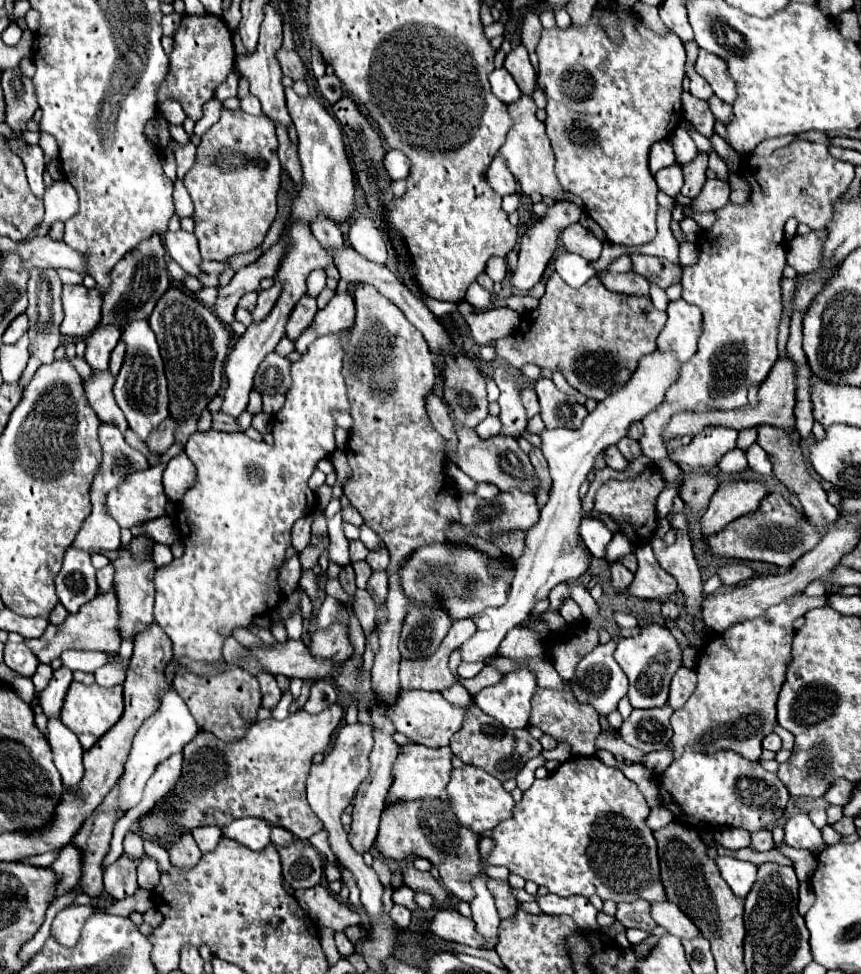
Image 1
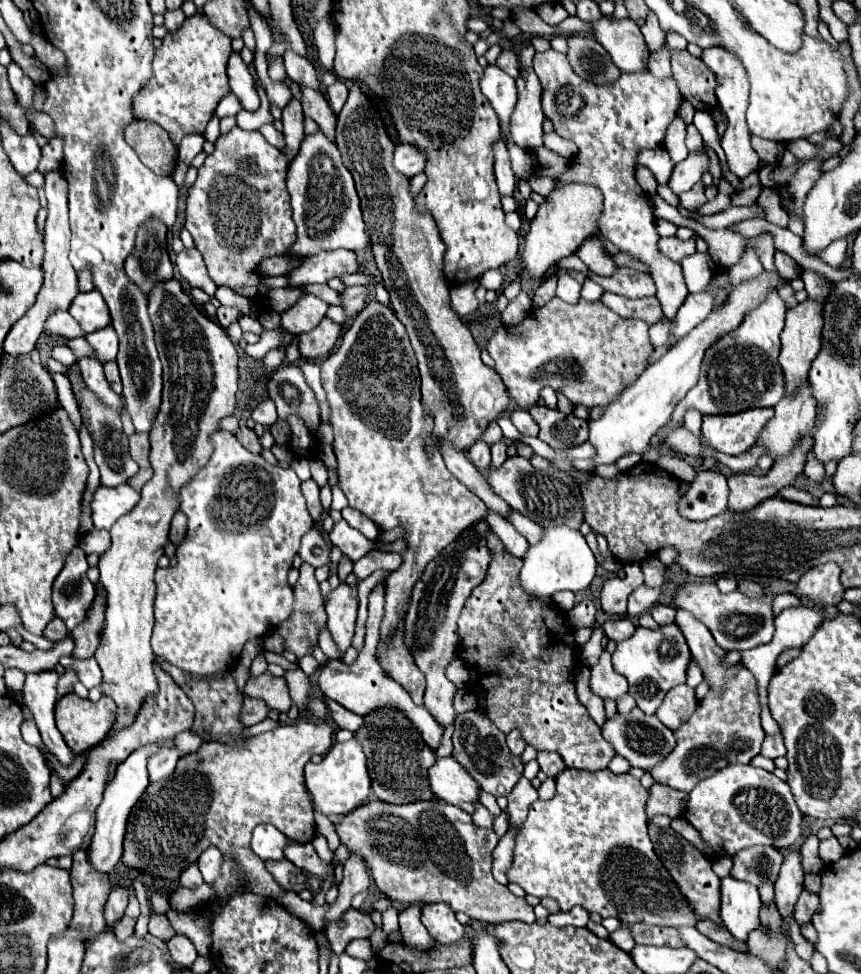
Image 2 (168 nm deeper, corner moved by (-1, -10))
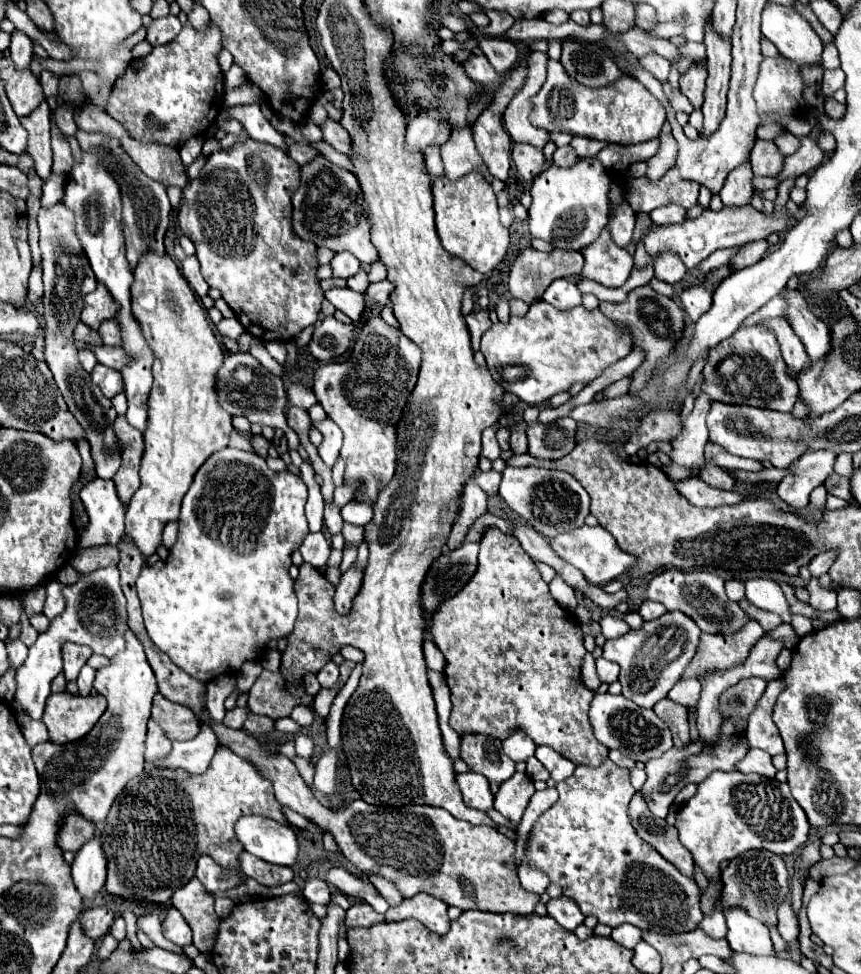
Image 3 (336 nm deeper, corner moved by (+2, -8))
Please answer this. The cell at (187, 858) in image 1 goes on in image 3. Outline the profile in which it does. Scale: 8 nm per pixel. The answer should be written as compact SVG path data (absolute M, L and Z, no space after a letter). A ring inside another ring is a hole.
M193 877L185 887L177 889L171 903L183 913L193 929L193 945L203 953L213 949L221 919L213 911L213 895L203 889L199 879Z

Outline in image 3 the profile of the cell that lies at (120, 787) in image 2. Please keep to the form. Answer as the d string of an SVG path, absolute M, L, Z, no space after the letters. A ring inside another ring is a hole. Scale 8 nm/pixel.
M97 823L95 829L95 839L91 839L87 845L83 845L77 851L77 857L73 861L73 883L79 895L83 897L83 903L89 907L91 901L95 899L97 893L103 891L105 885L105 873L107 873L107 859L101 849L101 837L99 833L103 831L103 823Z

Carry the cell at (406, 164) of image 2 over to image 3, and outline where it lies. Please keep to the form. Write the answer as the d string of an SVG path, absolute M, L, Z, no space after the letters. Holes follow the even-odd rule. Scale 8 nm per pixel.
M419 113L407 127L407 147L423 151L427 145L443 145L451 129L435 121L435 113Z

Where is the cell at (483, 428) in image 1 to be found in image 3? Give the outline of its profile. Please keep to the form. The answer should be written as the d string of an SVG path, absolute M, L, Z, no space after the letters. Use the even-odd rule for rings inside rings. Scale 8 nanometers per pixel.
M471 479L467 485L465 485L465 491L463 491L463 501L461 501L461 513L453 525L453 531L447 539L447 547L449 551L451 549L457 549L465 535L469 533L471 525L483 517L487 513L487 495L477 487L475 479Z

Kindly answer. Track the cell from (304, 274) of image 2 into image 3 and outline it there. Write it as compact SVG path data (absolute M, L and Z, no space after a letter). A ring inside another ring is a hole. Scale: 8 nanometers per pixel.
M337 253L333 257L333 261L331 261L331 267L333 267L333 277L349 279L349 277L353 277L361 269L361 263L351 253Z

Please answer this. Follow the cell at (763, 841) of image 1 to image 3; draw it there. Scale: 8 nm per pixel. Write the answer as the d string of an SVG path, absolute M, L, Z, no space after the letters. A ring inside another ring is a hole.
M761 849L741 853L729 861L721 877L725 885L723 897L721 897L723 909L729 909L731 905L739 905L741 909L747 909L751 917L763 921L767 927L777 925L777 907L789 895L789 873L787 873L785 861L779 855L771 851L761 851Z

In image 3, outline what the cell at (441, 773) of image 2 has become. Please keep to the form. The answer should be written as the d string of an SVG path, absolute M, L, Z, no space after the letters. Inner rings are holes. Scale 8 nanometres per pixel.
M457 773L457 785L461 787L465 805L481 811L493 809L493 793L489 789L489 781L479 773Z

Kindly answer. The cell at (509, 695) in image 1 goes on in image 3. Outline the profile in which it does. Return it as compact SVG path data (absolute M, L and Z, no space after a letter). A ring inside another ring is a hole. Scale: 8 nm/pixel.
M521 731L511 733L505 741L503 741L503 751L507 757L511 757L513 761L527 761L533 753L535 753L537 745Z

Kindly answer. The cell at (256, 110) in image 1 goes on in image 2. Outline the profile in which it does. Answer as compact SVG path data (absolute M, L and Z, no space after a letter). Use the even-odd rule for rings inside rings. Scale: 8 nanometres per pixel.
M266 123L266 125L262 125L260 129L258 129L274 147L278 147L278 149L284 149L284 139L282 139L282 133L272 125L272 123Z

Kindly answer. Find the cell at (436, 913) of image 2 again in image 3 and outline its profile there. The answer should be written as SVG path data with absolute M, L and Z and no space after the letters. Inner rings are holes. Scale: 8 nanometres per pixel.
M417 893L411 899L403 899L399 907L391 907L385 913L385 921L401 921L409 917L421 921L427 929L437 935L445 935L451 925L447 917L447 905L427 893Z

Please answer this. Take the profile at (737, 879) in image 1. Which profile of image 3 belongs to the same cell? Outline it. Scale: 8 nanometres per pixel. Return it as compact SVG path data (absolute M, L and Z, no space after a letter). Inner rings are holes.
M739 907L725 909L723 913L729 927L727 941L733 951L751 955L775 955L769 929L761 921L755 921Z

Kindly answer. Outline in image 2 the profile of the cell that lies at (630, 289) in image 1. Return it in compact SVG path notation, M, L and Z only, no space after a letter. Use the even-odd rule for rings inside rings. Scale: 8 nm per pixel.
M604 293L600 299L606 307L614 309L620 317L638 317L648 325L654 325L664 317L660 303L656 297L642 297L642 299L626 299L616 293Z

